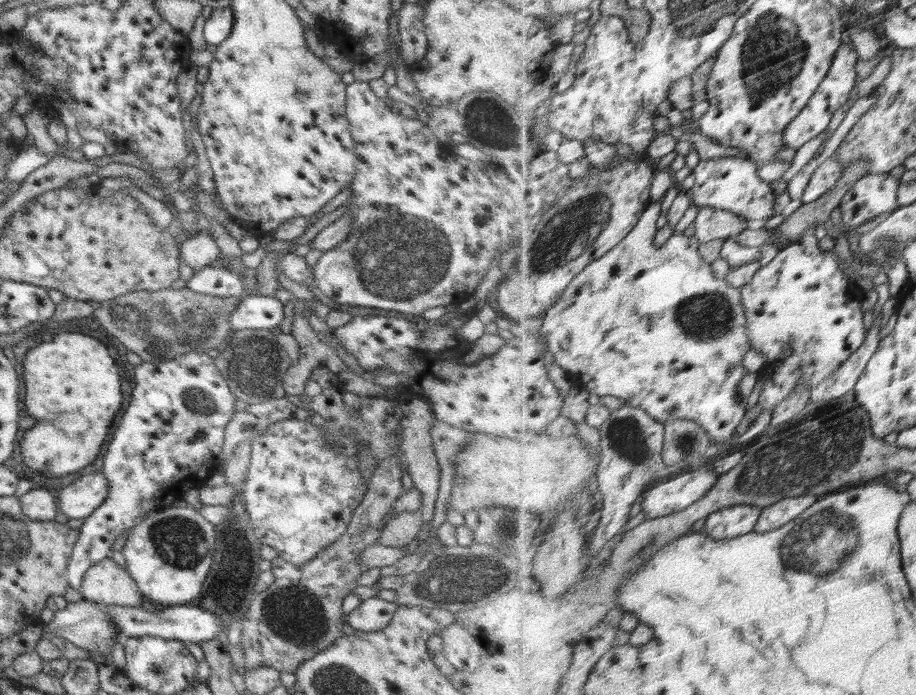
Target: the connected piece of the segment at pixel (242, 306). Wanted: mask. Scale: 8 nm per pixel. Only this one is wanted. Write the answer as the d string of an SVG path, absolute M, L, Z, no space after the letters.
M248 295L242 297L236 310L229 316L232 331L264 329L280 326L284 320L284 305L270 296Z

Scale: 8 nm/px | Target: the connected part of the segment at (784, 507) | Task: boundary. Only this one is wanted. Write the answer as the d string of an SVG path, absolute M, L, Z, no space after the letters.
M807 494L794 498L786 498L772 506L764 507L755 531L770 532L771 530L782 528L789 522L796 520L809 508L812 508L819 499L816 495Z

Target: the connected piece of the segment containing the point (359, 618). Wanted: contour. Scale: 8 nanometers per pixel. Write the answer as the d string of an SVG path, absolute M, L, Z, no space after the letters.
M378 597L362 600L360 606L346 614L345 622L356 632L379 632L392 621L398 605Z

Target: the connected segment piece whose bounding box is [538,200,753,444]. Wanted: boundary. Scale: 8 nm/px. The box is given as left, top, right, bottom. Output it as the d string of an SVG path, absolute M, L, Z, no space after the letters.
M662 200L651 204L643 214L636 228L618 245L612 249L600 261L588 266L578 277L572 281L560 300L540 320L538 326L547 341L548 352L554 362L561 364L567 371L576 374L584 387L592 394L610 395L621 398L628 406L642 408L654 418L667 423L674 419L690 419L698 421L717 444L725 443L737 438L738 426L746 418L749 409L749 401L740 392L740 383L750 373L743 365L744 357L753 349L749 335L749 322L747 319L747 306L743 303L742 288L732 286L726 279L718 279L714 276L712 264L706 262L700 256L700 241L694 234L692 236L675 232L668 244L656 246L654 238L658 232L658 218L662 212Z

